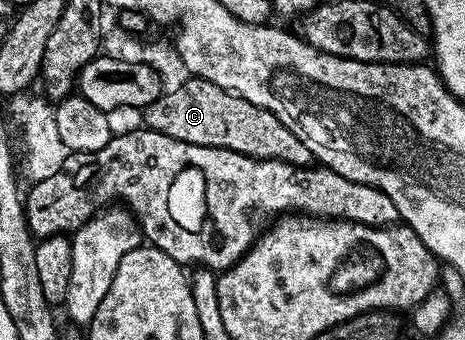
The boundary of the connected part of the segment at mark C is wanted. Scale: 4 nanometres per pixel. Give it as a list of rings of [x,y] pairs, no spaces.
[[[191,76],[186,85],[179,88],[179,91],[170,94],[162,92],[160,97],[156,97],[151,104],[145,106],[143,116],[145,116],[144,128],[154,129],[163,135],[171,135],[171,139],[183,143],[195,143],[199,147],[230,149],[239,151],[248,157],[286,161],[292,165],[313,165],[315,161],[313,153],[307,151],[307,147],[303,147],[303,142],[295,136],[295,131],[291,131],[283,123],[279,123],[279,119],[275,115],[271,115],[271,111],[267,111],[235,93],[229,93],[215,83],[204,81],[201,77]]]

